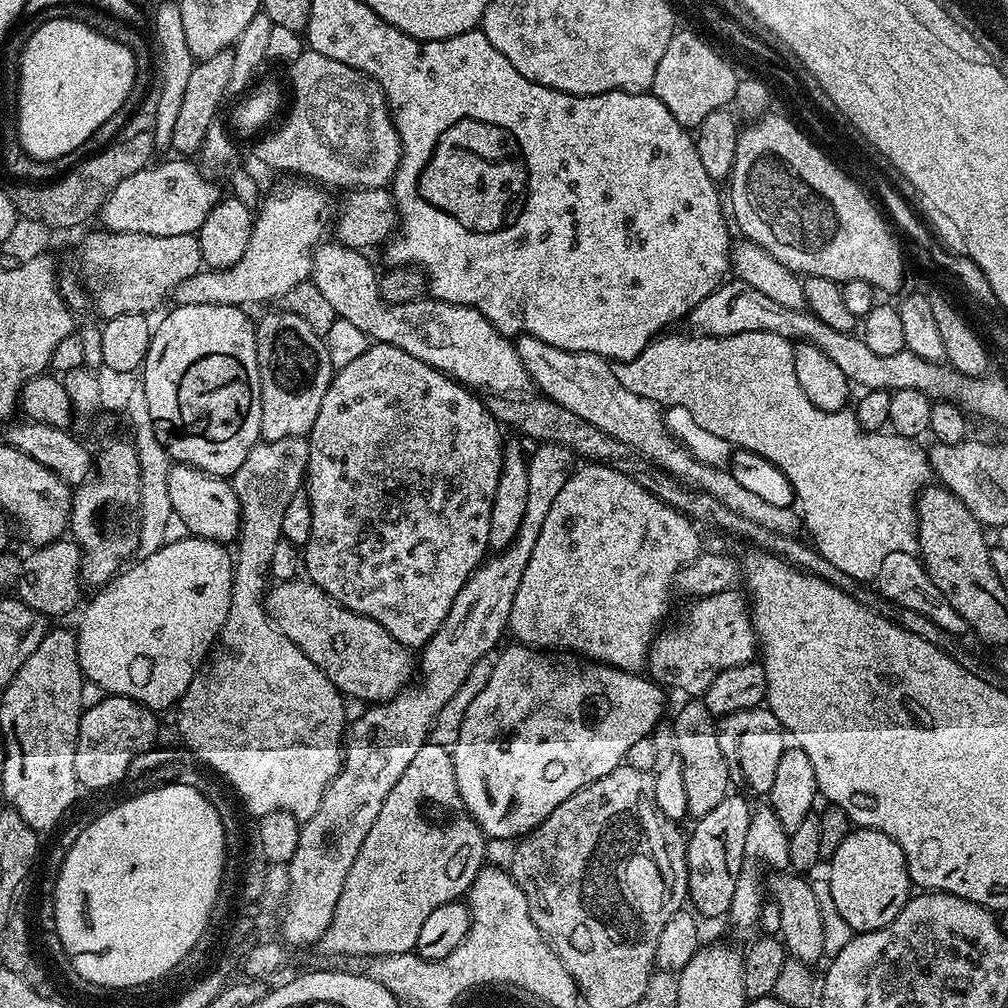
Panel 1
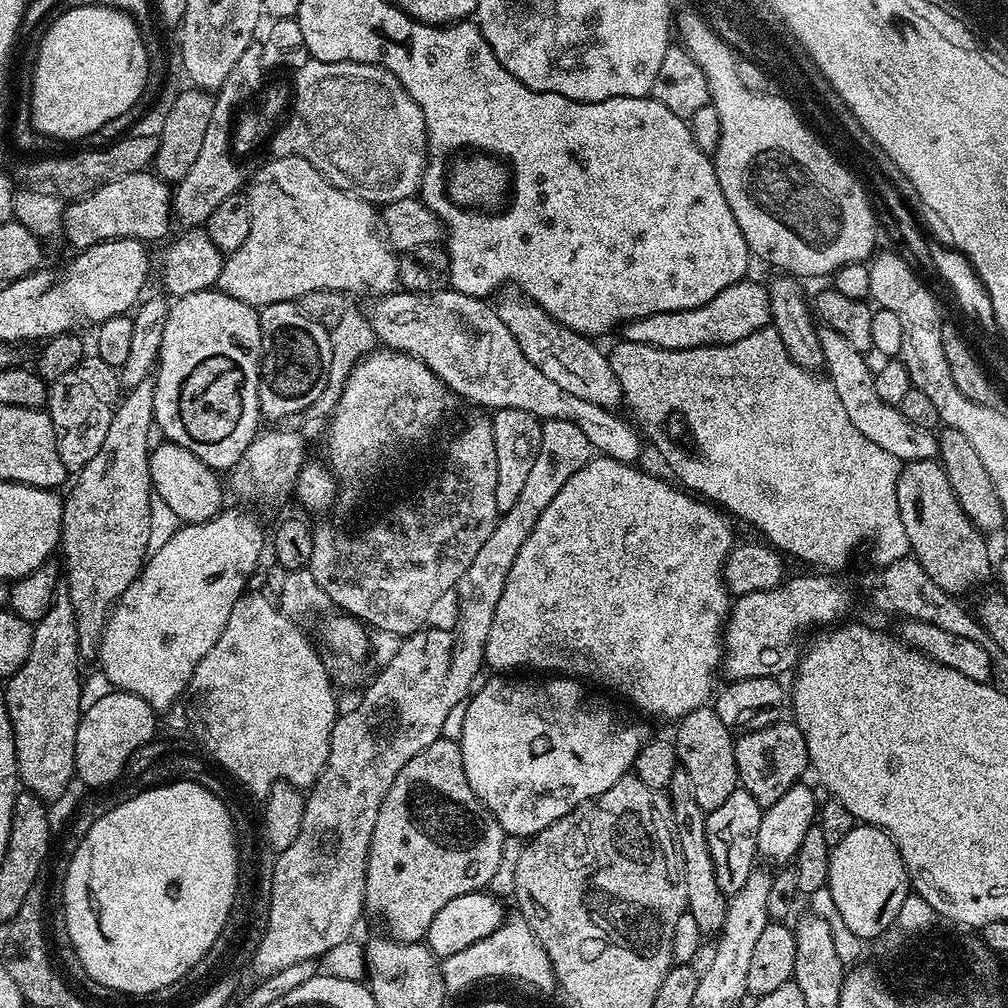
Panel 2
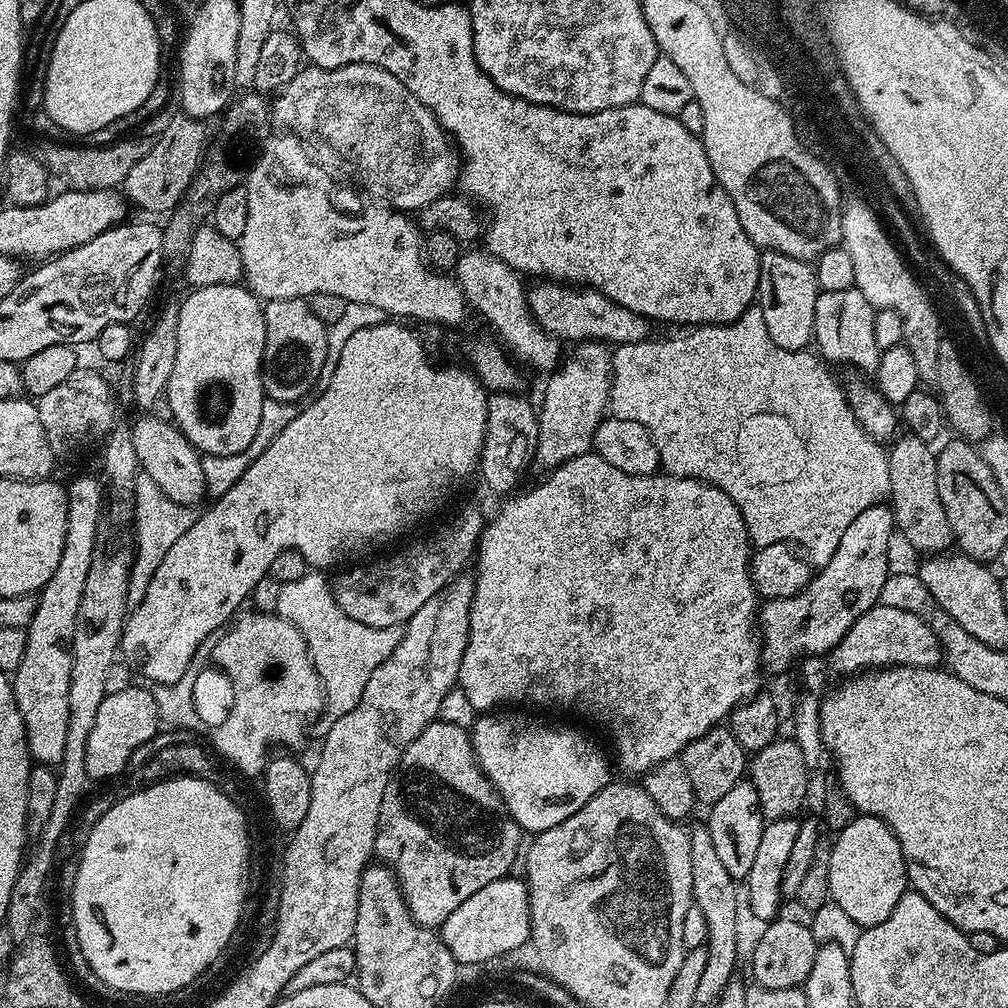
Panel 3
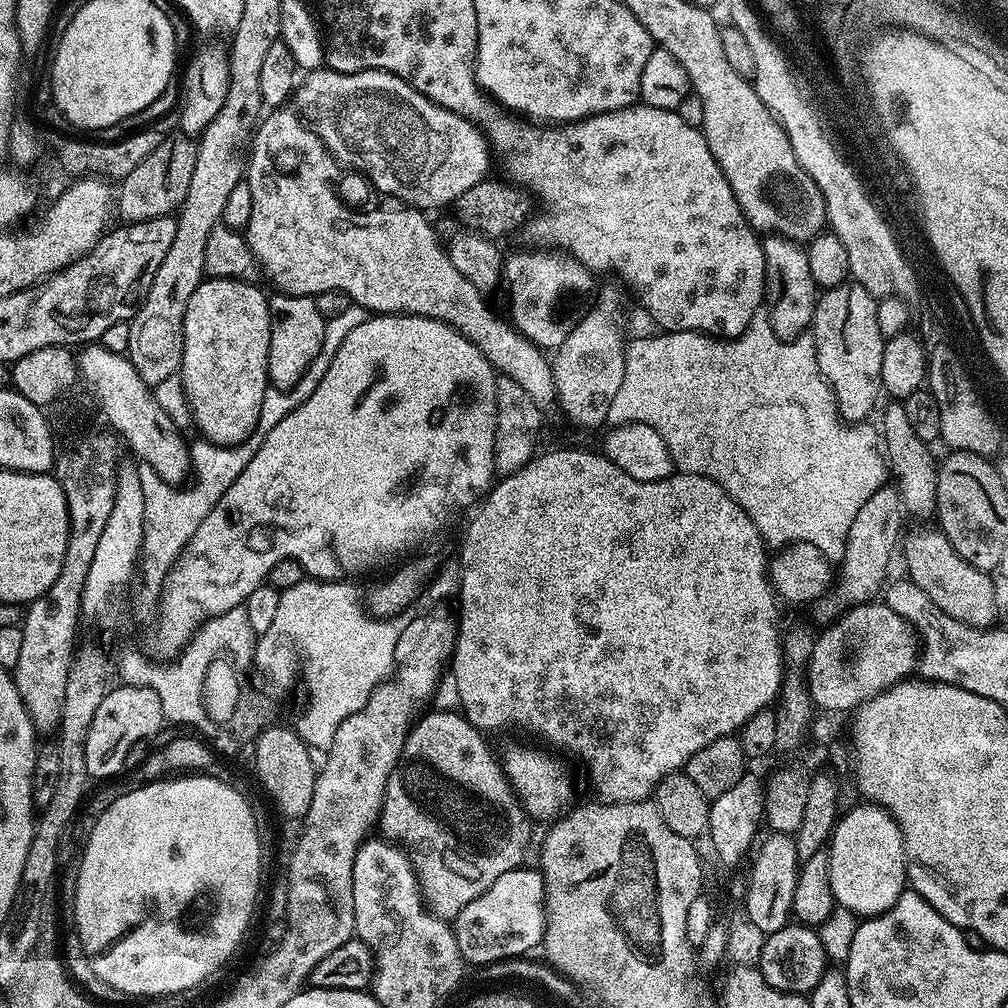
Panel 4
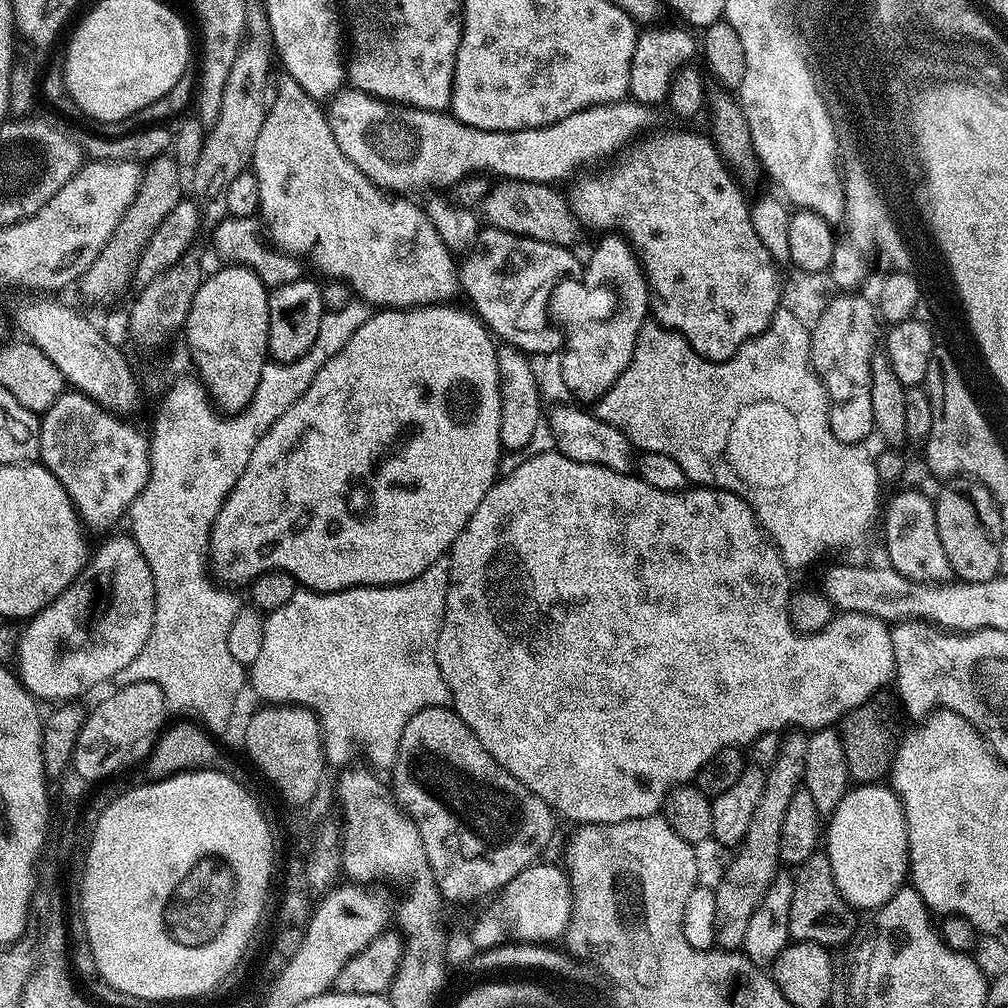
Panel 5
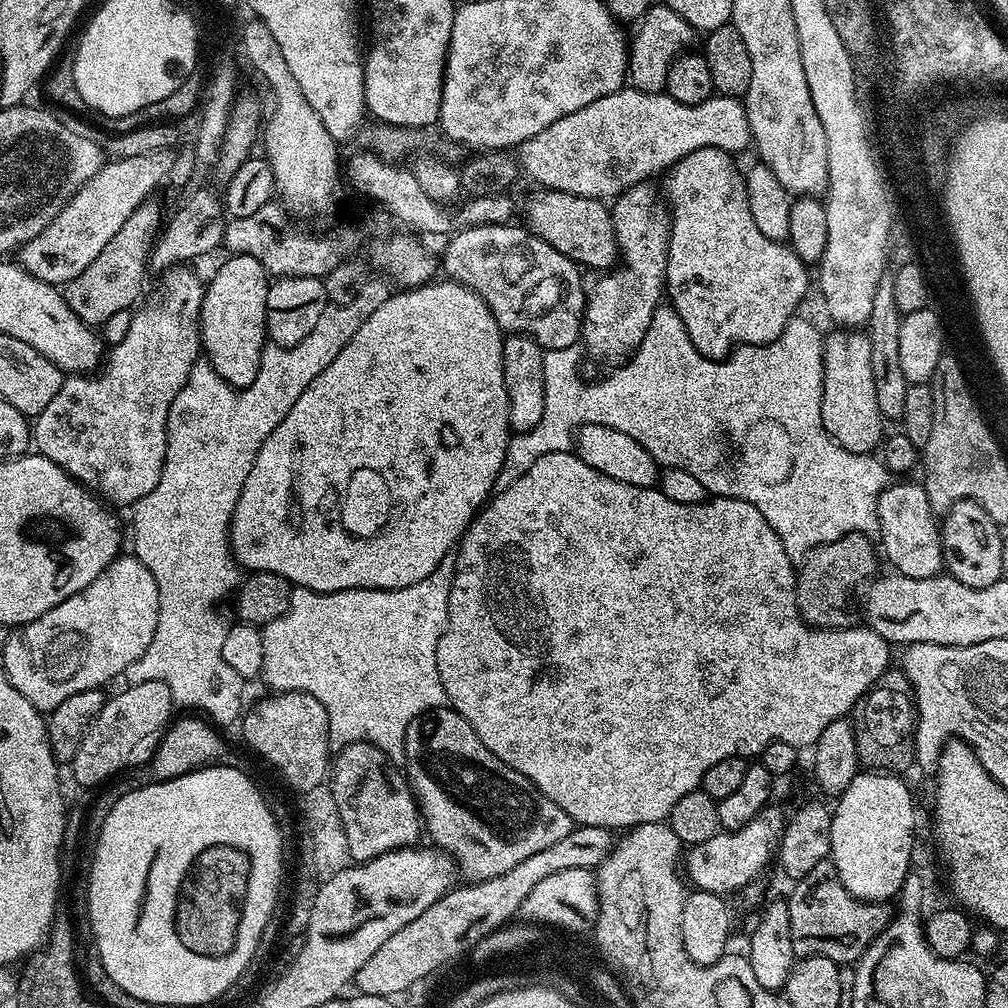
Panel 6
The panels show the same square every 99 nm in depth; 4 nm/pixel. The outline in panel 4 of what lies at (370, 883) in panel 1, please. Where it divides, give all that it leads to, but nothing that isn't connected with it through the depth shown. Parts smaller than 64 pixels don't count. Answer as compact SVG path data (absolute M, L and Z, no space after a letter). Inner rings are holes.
M431 711L425 716L423 713L413 723L407 738L404 739L404 748L400 751L400 757L390 774L388 785L384 791L384 804L380 808L378 826L384 830L383 835L385 837L394 842L399 842L406 849L408 855L412 857L412 866L416 869L416 876L420 879L420 889L431 911L435 912L441 920L451 922L456 919L456 915L462 909L470 906L470 902L474 902L474 898L478 898L478 894L490 890L490 886L494 886L494 882L498 882L498 878L502 878L502 874L521 867L525 863L524 855L527 854L528 847L532 844L532 827L534 824L528 813L524 811L524 805L520 803L520 798L516 795L512 781L508 779L508 773L505 772L503 763L499 759L496 761L495 754L488 749L488 744L484 741L485 733L474 727L459 711Z

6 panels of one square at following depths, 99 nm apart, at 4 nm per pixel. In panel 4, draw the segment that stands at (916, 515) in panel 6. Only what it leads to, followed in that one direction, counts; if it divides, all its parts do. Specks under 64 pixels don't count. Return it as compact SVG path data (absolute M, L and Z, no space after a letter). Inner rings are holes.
M939 527L910 528L903 533L902 543L898 548L899 559L900 556L904 559L904 568L908 571L905 572L907 579L916 583L918 590L922 590L922 594L926 594L926 598L930 598L930 602L934 602L934 606L938 606L946 614L950 614L950 618L968 624L971 628L986 628L995 625L997 623L996 588L992 585L993 577L989 573L965 563L944 537L944 533L940 531Z

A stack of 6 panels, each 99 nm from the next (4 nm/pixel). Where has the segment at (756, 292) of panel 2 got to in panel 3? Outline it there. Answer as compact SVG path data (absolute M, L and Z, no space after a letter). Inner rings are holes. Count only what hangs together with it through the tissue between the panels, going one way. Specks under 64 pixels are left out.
M536 282L536 284L527 289L526 299L528 309L532 311L533 317L545 328L549 334L567 342L603 342L609 346L618 344L629 344L630 342L642 342L649 339L650 321L645 316L639 316L634 310L626 310L618 302L606 298L602 293L597 292L595 288L580 286L573 290L569 285L563 282Z

